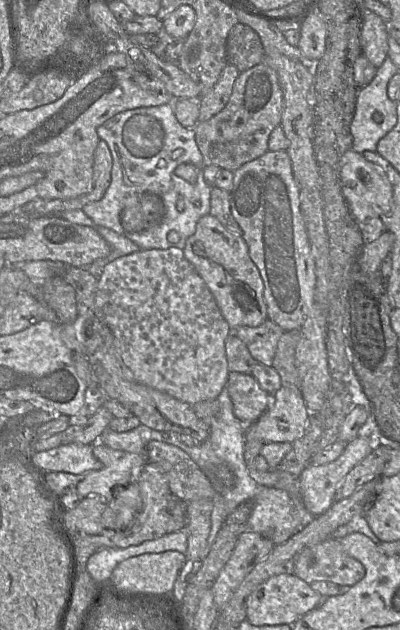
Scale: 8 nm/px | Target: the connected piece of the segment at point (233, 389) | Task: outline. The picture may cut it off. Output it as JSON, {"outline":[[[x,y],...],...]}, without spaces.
{"outline":[[[229,372],[225,387],[233,404],[236,418],[250,426],[270,405],[270,397],[251,374]]]}

